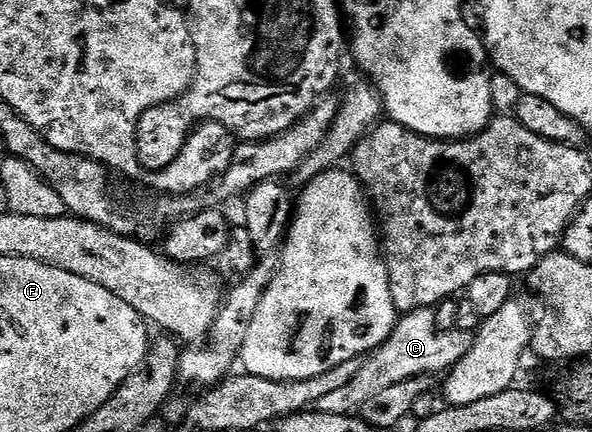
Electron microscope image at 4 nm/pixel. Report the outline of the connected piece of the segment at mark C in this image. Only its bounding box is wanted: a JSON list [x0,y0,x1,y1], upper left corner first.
[318,309,472,416]

